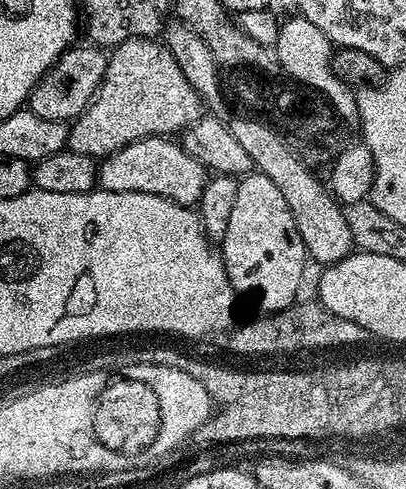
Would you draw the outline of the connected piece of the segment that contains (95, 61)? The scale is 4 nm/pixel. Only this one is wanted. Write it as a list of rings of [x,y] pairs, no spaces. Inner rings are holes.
[[[75,45],[68,49],[43,74],[39,84],[31,90],[29,110],[37,113],[37,117],[45,117],[49,121],[61,121],[62,123],[74,121],[79,118],[79,114],[91,104],[91,100],[99,92],[99,86],[105,77],[108,52],[94,45],[79,46]]]

